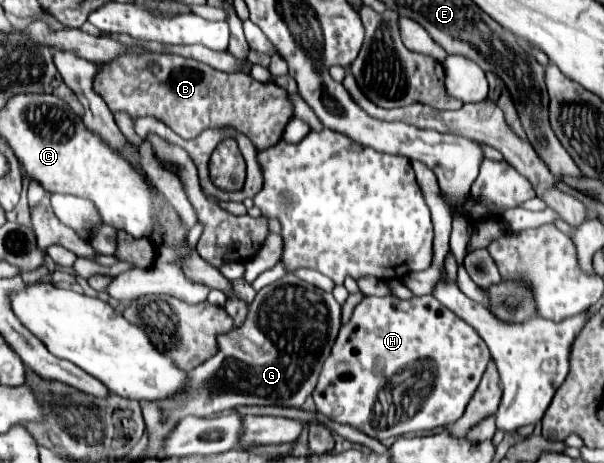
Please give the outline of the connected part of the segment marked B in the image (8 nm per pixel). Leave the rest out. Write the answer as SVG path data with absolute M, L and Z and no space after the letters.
M176 54L120 56L102 66L94 88L112 112L126 110L132 118L154 116L182 138L194 138L206 128L232 128L248 136L258 150L278 144L292 116L288 92L276 82L256 82L244 72L220 72Z

